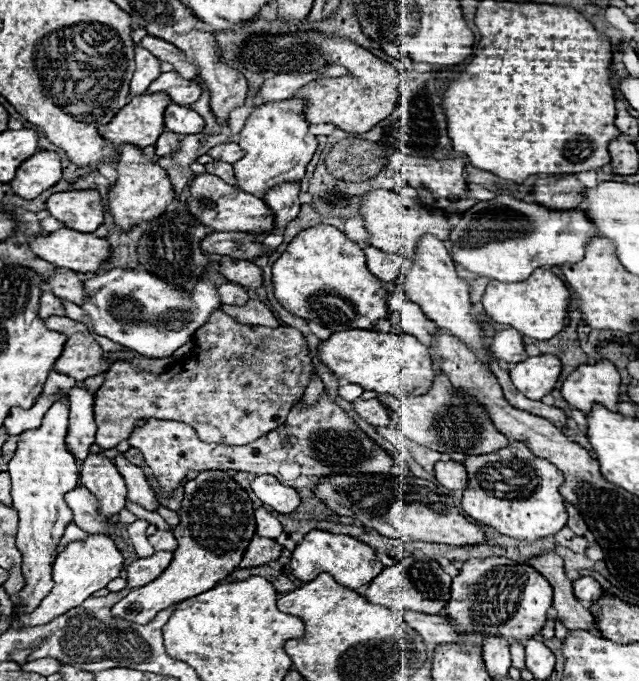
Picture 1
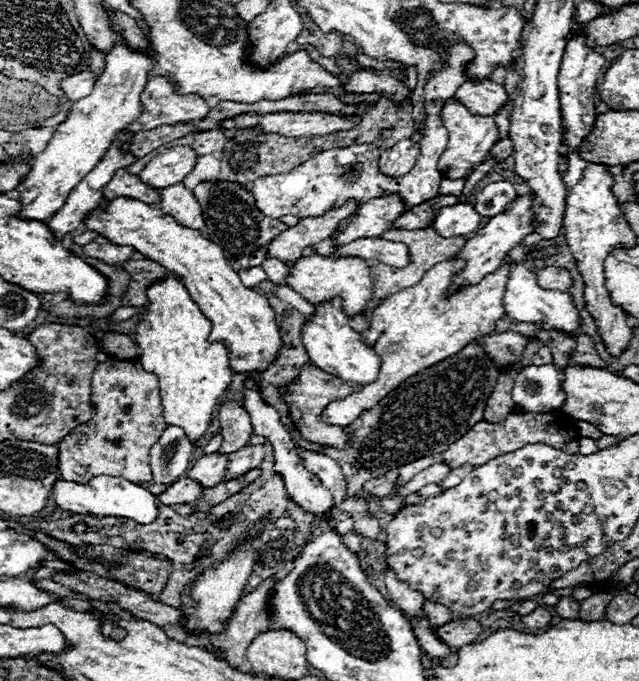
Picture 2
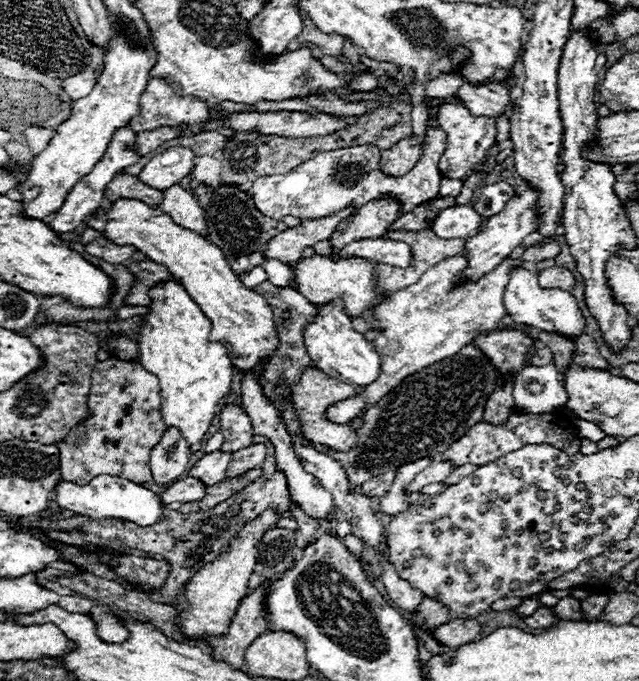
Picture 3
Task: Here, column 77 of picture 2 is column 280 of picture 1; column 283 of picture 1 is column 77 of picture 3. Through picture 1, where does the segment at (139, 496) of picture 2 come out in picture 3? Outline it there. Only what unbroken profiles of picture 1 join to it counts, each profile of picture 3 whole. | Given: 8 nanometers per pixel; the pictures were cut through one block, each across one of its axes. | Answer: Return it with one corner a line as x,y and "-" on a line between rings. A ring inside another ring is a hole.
108,474
96,476
84,486
60,480
60,484
56,484
56,488
54,488
54,498
60,508
72,510
74,514
84,514
84,516
92,516
92,518
124,518
124,520
136,522
138,526
150,526
150,524
158,522
160,514
162,514
160,512
162,502
160,502
158,494
154,494
126,478
108,476

